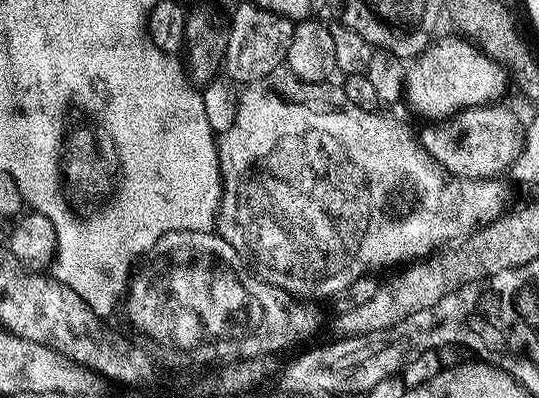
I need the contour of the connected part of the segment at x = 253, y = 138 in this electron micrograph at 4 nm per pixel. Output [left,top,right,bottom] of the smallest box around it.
[215,70,508,298]

